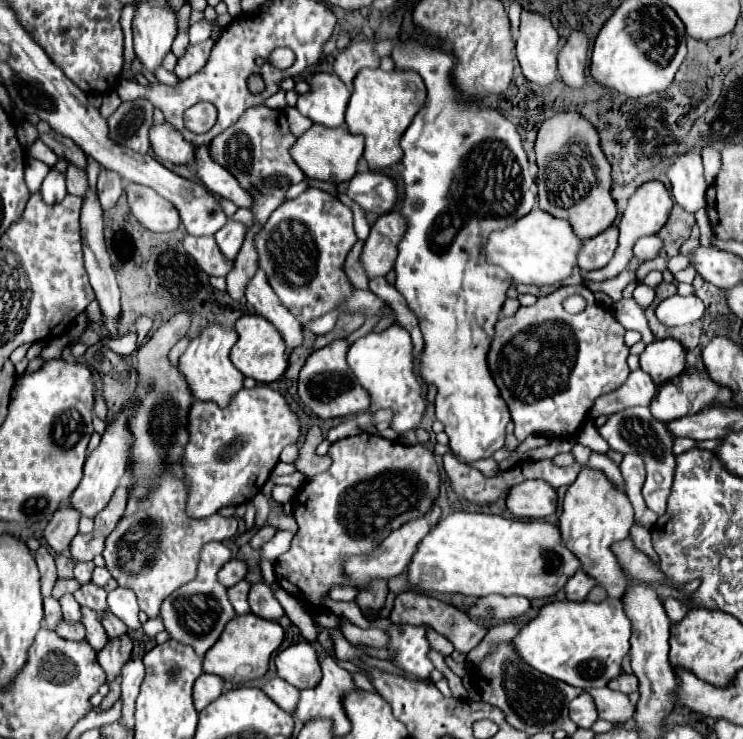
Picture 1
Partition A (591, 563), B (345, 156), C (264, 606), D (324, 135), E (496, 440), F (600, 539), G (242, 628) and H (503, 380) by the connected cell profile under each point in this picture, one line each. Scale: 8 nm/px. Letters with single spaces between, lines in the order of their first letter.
A F
B D
C
E
G
H

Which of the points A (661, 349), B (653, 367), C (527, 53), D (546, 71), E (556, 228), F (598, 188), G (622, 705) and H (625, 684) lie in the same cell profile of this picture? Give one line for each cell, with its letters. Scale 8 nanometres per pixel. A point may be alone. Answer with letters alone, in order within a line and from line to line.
A B
C D
E
F
G
H

